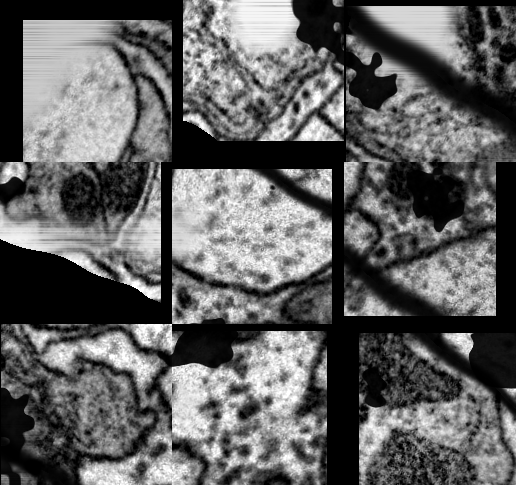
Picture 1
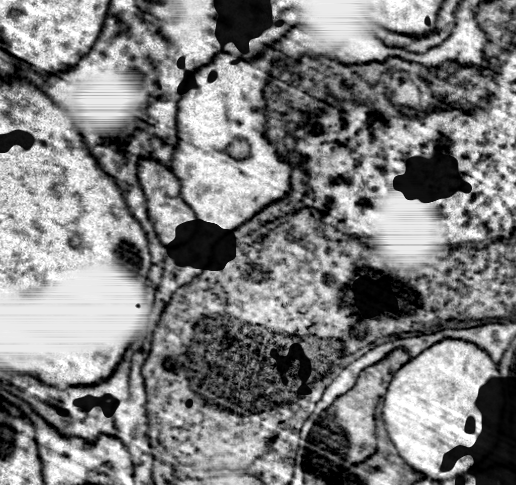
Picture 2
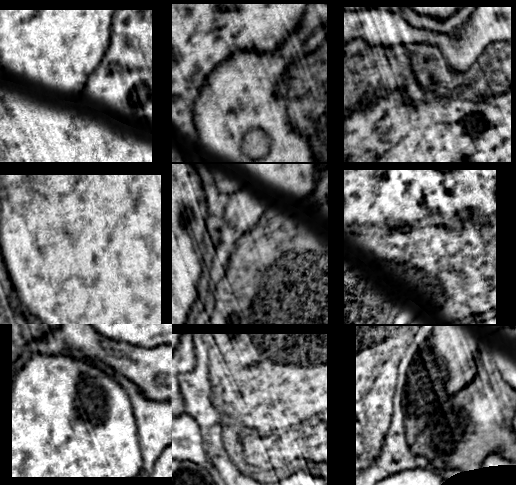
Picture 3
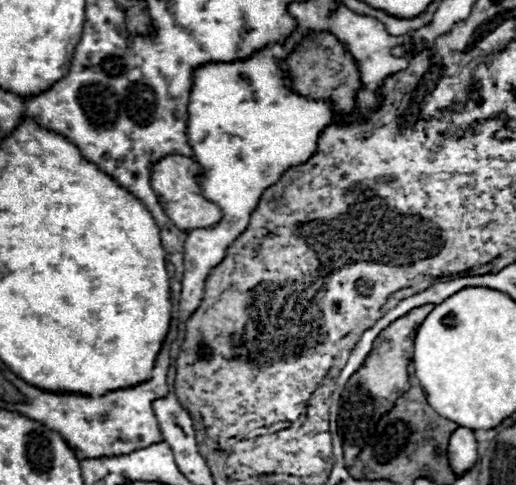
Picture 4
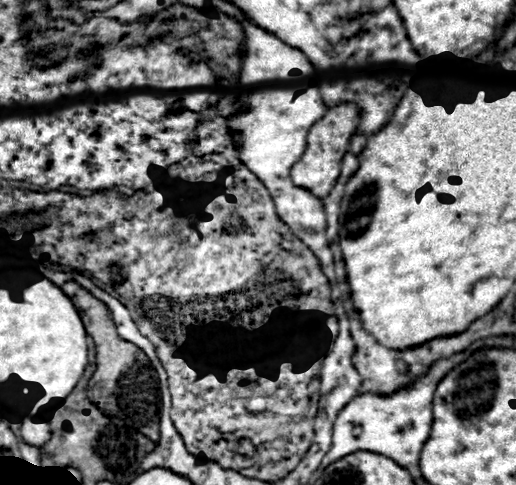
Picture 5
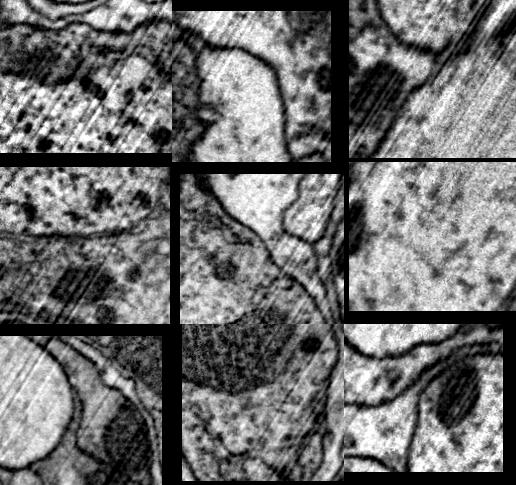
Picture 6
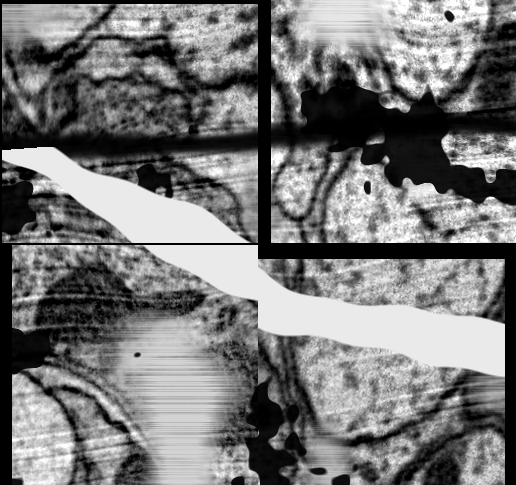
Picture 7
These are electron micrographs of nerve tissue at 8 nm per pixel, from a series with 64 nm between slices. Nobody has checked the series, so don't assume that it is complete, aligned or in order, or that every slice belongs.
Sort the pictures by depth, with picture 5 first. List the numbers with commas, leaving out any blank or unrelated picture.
5, 6, 2, 3, 7, 1, 4

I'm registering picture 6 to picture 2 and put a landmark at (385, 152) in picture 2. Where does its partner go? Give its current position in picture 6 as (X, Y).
(86, 126)

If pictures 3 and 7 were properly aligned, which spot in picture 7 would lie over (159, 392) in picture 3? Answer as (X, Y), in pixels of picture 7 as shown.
(373, 482)

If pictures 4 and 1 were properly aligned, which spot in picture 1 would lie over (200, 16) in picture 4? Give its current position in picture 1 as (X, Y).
(211, 412)

